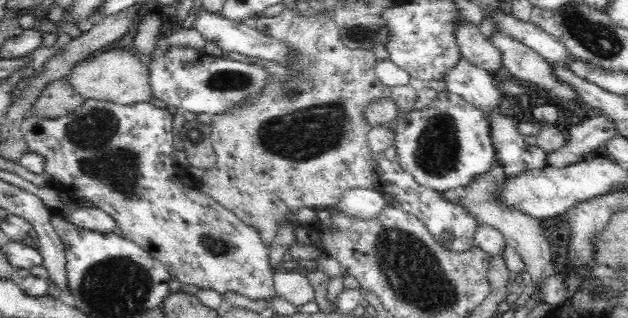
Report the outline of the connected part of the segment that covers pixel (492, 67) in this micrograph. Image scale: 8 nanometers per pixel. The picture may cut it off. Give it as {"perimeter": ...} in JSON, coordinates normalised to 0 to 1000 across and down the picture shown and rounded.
{"perimeter":[[[734,69],[723,97],[731,164],[747,201],[788,236],[799,214],[798,160],[772,119],[763,85]]]}

